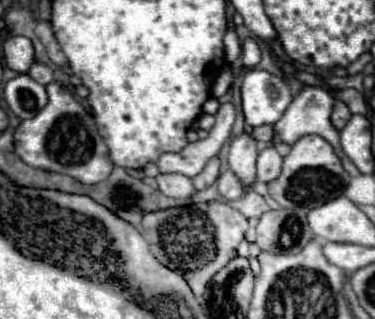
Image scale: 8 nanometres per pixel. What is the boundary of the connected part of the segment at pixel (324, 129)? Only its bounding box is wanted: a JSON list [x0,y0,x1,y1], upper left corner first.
[272,87,358,177]

